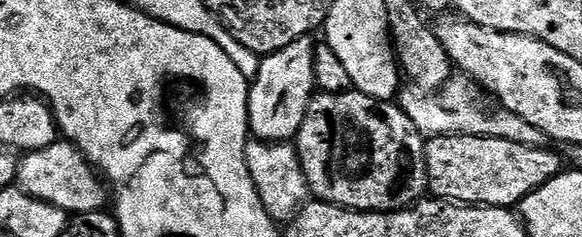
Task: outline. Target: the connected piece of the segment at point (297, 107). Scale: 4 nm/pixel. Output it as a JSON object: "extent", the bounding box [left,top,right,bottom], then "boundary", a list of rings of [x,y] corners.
{"extent":[248,36,316,144],"boundary":[[[303,36],[261,59],[258,74],[248,89],[248,130],[255,139],[265,140],[268,144],[295,141],[302,118],[306,118],[306,110],[316,92],[315,53],[313,37]]]}

